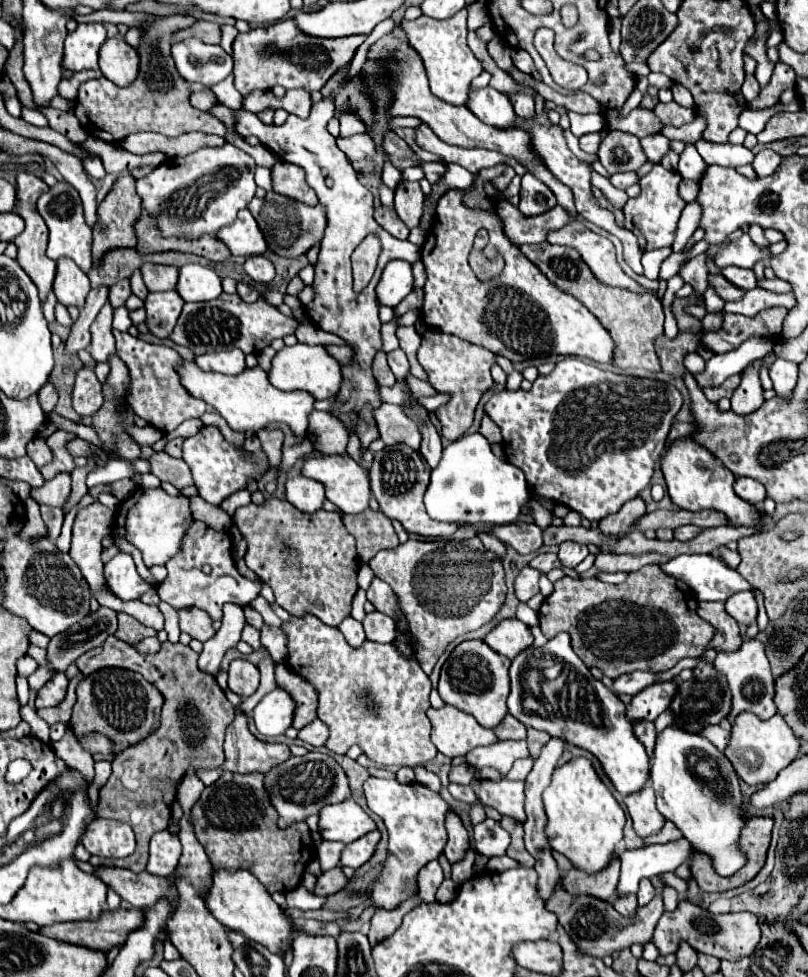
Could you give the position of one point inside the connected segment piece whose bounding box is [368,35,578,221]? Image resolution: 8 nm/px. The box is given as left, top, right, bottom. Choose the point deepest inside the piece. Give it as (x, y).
(412, 96)

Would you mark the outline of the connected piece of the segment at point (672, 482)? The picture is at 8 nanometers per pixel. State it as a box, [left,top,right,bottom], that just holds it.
[660,437,764,527]

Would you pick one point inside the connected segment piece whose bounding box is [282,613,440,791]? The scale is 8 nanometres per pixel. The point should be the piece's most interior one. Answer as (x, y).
(372, 696)

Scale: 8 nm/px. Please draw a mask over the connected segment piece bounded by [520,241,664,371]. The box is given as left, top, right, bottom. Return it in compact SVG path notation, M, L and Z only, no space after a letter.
M544 241L542 245L522 245L520 251L564 293L576 297L584 307L588 307L600 323L610 329L610 335L616 343L616 357L614 365L628 369L628 367L642 367L648 371L660 371L660 359L654 347L654 341L664 333L664 309L658 297L654 295L636 295L626 289L612 289L600 285L592 271L586 267L578 251L562 245L552 245Z

